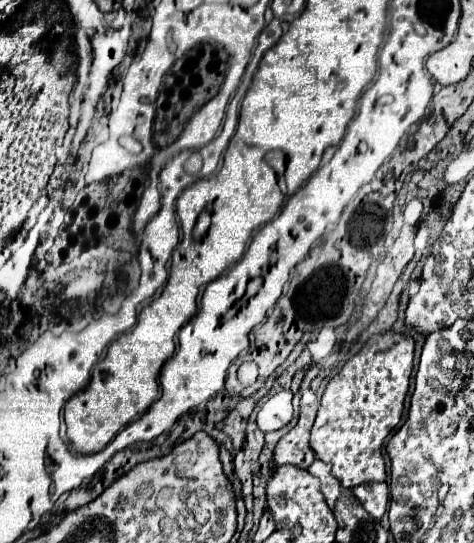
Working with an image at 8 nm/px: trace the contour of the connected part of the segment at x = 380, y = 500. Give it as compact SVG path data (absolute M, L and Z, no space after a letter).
M385 482L355 486L355 488L353 488L353 494L357 496L357 500L361 502L361 506L363 506L373 518L381 518L381 516L387 512L389 488L387 488Z

